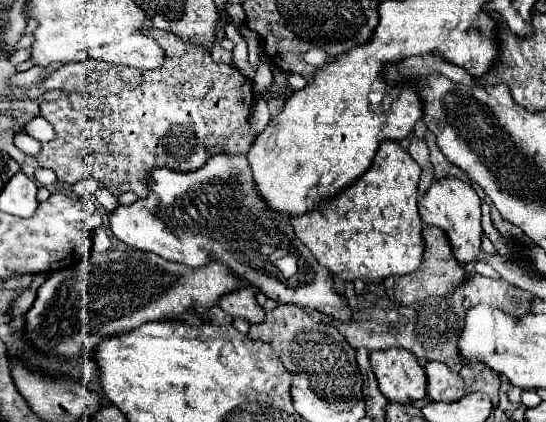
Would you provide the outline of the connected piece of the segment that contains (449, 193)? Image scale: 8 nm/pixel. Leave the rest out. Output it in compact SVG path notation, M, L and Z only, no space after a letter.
M443 177L443 179L433 181L433 185L427 189L427 193L419 201L419 215L421 215L423 223L445 229L459 263L465 265L469 261L475 261L477 251L481 247L481 235L483 235L481 199L469 183L465 183L457 177Z

